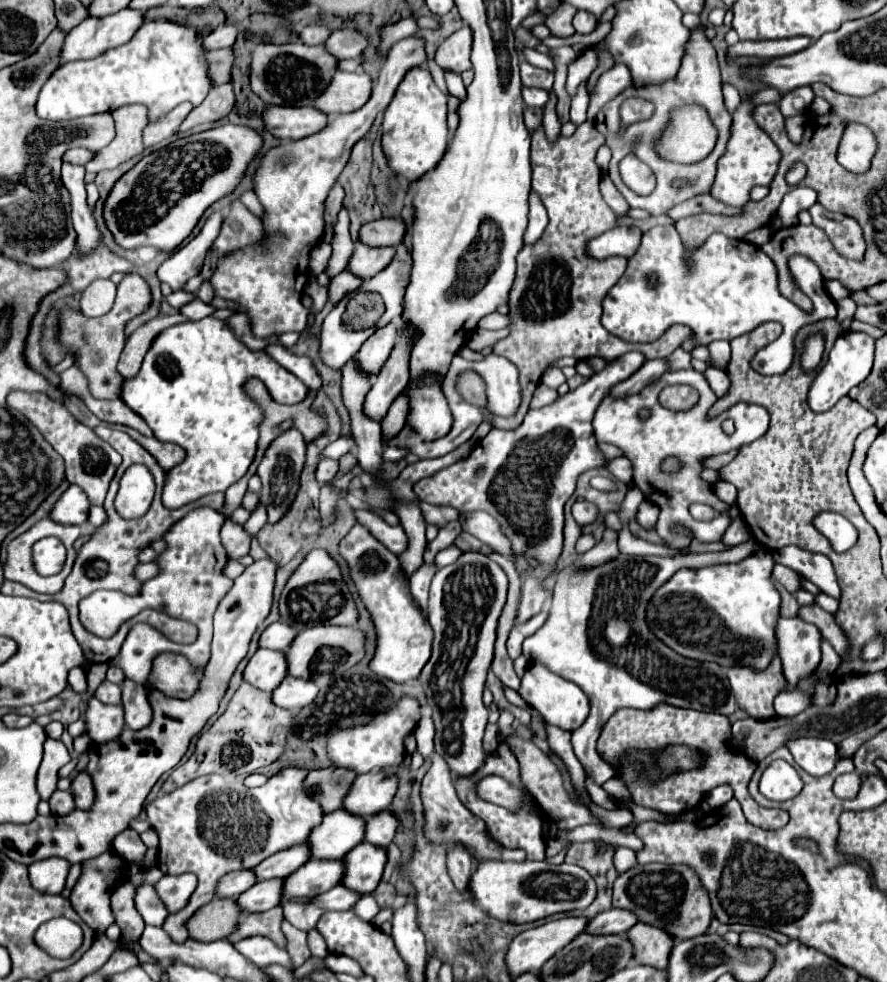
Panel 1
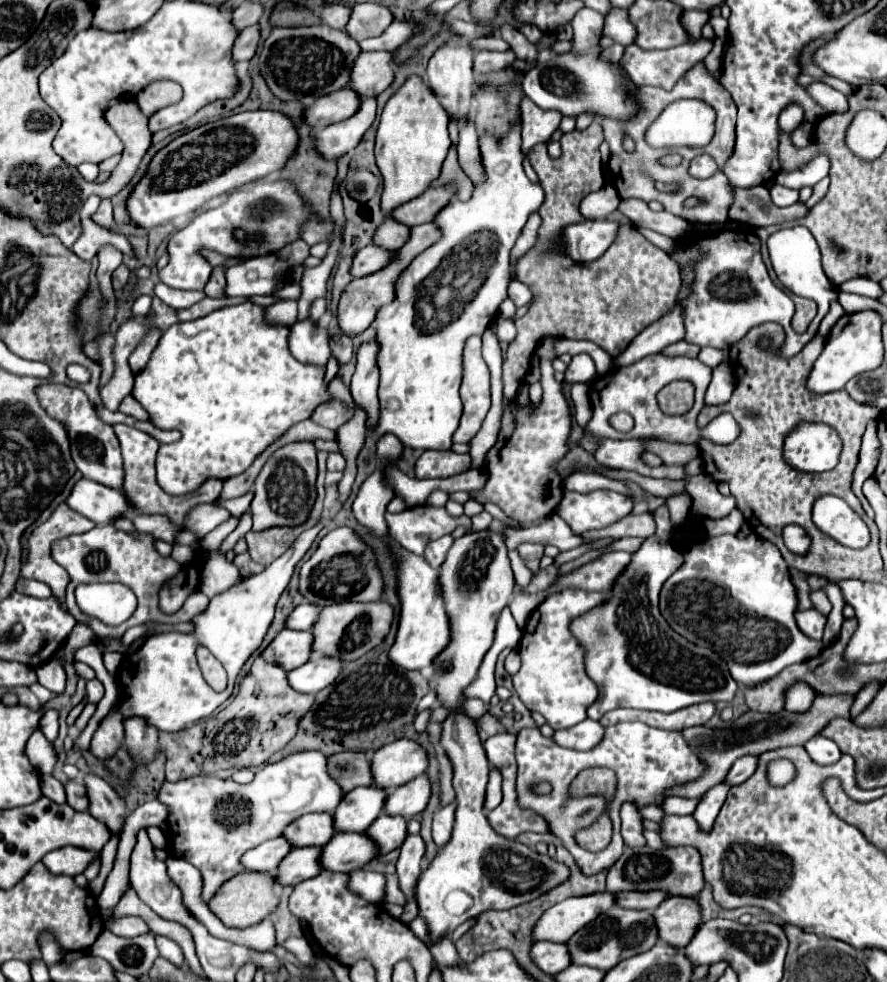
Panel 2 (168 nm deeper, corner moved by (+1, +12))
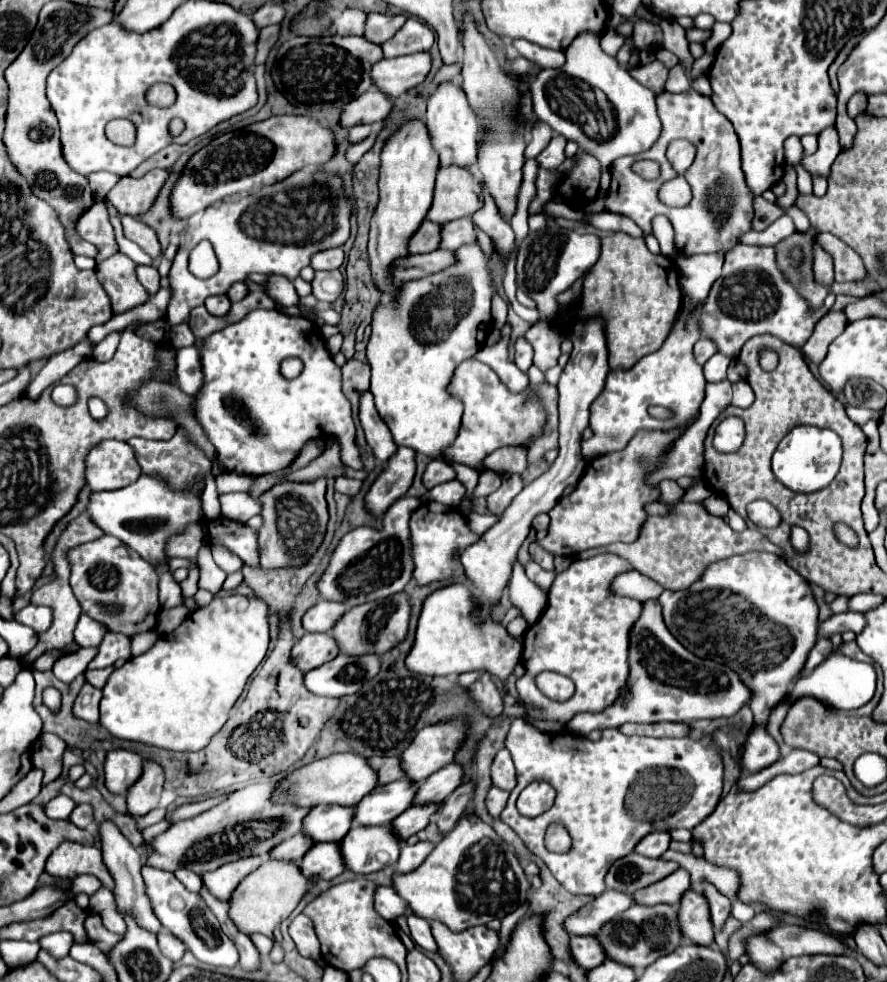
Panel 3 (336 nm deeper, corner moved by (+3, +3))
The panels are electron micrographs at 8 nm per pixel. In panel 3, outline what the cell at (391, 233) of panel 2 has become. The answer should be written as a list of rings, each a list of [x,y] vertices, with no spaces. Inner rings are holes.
[[[424,220],[420,230],[412,236],[410,252],[412,254],[424,254],[424,252],[436,250],[440,246],[440,230],[442,230],[442,224]]]

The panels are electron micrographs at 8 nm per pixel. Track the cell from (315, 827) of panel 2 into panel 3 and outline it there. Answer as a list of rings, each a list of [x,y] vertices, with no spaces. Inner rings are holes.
[[[320,804],[304,820],[304,832],[314,842],[340,842],[354,820],[354,806]]]

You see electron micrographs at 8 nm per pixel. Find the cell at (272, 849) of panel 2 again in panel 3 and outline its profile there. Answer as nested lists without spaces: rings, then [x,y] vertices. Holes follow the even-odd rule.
[[[296,834],[296,836],[284,840],[282,844],[278,844],[278,846],[270,852],[270,856],[272,856],[272,858],[284,858],[284,860],[296,862],[296,860],[300,860],[300,858],[312,848],[312,844],[314,844],[314,840],[312,840],[310,836],[306,836],[306,834]]]

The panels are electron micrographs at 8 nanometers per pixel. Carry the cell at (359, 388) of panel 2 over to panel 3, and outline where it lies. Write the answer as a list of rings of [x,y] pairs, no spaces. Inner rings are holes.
[[[370,392],[362,394],[362,400],[360,400],[360,422],[362,422],[364,434],[366,434],[368,446],[374,450],[376,460],[386,464],[390,460],[390,456],[398,450],[398,446],[394,444],[386,422],[380,418]]]

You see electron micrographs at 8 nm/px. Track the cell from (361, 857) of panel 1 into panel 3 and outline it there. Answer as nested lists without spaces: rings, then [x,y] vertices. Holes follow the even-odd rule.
[[[430,802],[430,804],[416,804],[410,806],[400,818],[396,818],[396,830],[404,834],[404,840],[408,840],[412,834],[424,830],[430,822],[430,818],[442,808],[442,802]]]

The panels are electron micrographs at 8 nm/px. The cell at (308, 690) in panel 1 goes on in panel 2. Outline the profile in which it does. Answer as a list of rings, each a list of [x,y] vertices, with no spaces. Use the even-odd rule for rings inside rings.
[[[312,657],[304,665],[288,671],[288,685],[298,693],[318,693],[340,675],[342,665],[342,661],[330,657]]]

